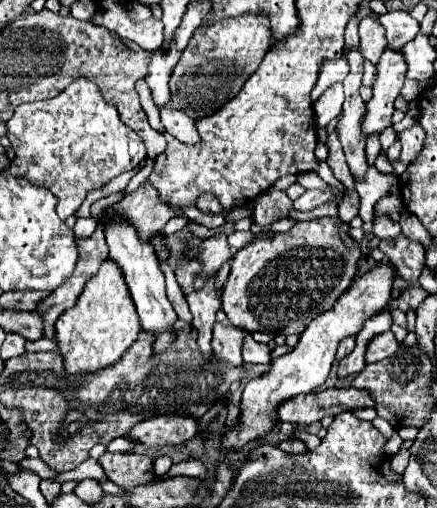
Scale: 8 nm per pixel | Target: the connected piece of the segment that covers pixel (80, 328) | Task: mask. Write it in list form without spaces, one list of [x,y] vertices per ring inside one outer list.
[[[105,260],[99,268],[99,272],[85,284],[81,296],[77,298],[75,306],[65,310],[55,324],[55,338],[59,342],[59,352],[65,358],[65,368],[71,374],[77,372],[91,372],[97,368],[105,368],[109,364],[115,364],[125,350],[137,340],[137,334],[141,332],[141,324],[139,324],[139,316],[133,308],[133,300],[129,296],[129,288],[125,288],[125,278],[121,276],[121,270],[117,268],[117,264],[113,264],[113,260]]]

